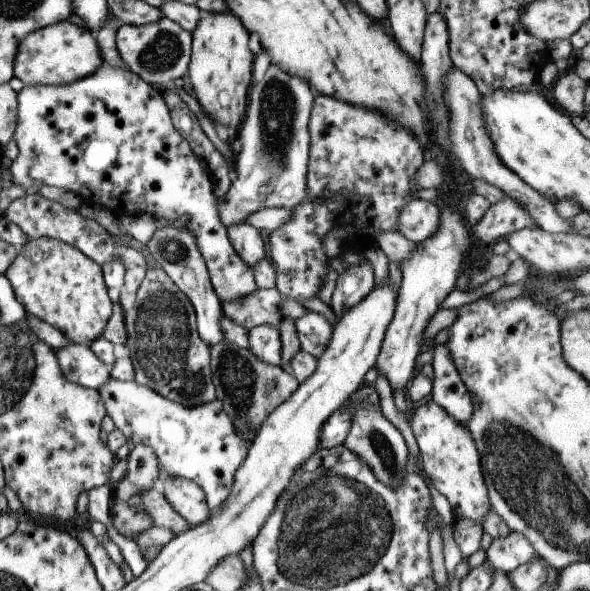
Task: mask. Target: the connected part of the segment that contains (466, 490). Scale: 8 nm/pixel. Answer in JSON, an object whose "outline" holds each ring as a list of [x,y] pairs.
{"outline":[[[433,400],[414,410],[409,425],[419,446],[424,472],[432,486],[448,500],[454,517],[467,518],[482,525],[488,512],[492,511],[492,504],[484,484],[480,454],[470,430],[466,425],[456,422]]]}

